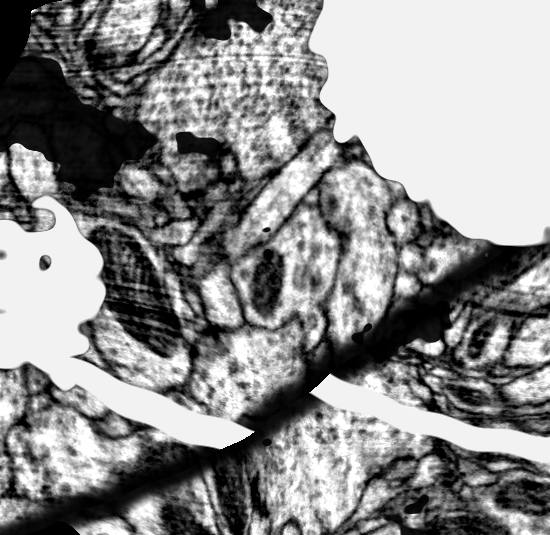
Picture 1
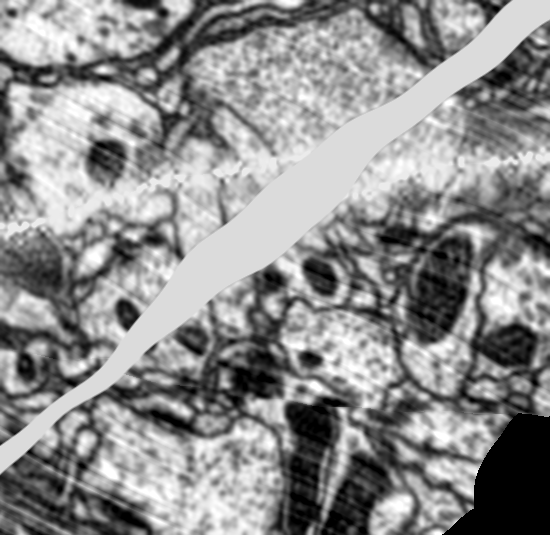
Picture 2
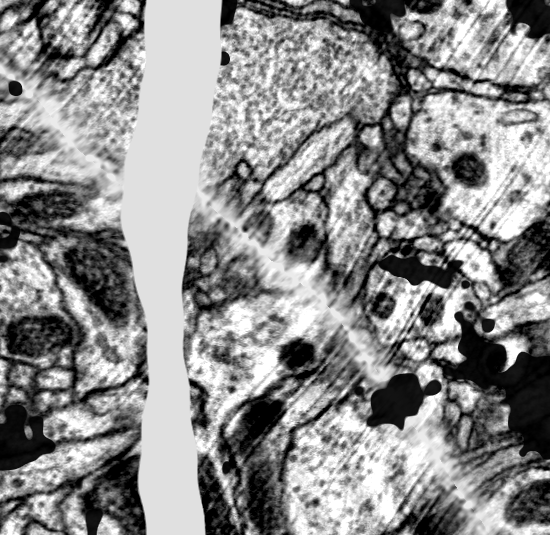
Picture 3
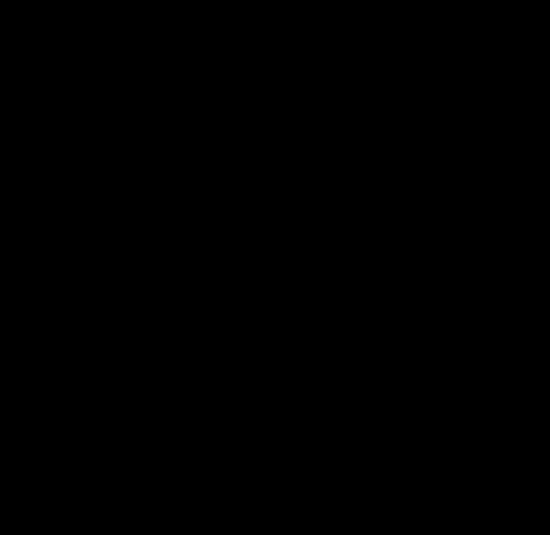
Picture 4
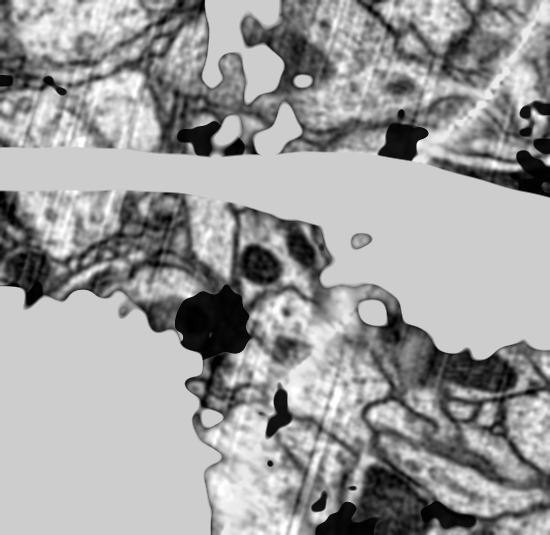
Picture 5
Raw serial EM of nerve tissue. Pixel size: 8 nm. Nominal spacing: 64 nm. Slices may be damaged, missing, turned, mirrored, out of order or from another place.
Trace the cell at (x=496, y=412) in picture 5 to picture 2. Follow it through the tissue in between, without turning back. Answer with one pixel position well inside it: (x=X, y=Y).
(x=522, y=384)

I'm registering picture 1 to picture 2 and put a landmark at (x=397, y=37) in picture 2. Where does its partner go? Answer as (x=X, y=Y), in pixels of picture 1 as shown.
(x=191, y=22)

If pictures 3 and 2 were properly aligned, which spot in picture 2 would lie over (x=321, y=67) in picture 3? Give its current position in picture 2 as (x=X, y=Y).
(x=262, y=74)

